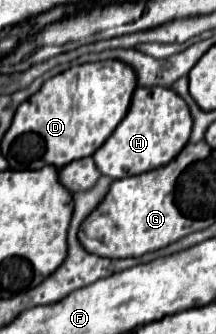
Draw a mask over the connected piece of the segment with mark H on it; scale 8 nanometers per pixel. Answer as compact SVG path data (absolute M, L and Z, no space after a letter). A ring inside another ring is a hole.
M137 89L133 93L129 113L105 145L93 153L93 161L103 175L113 179L141 175L173 161L173 157L177 157L177 153L181 153L189 143L191 131L193 117L189 113L189 105L185 105L179 93L173 93L173 89Z

